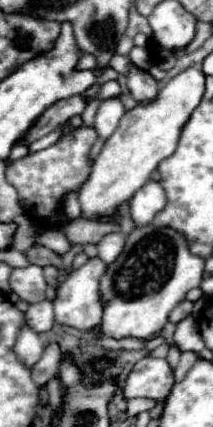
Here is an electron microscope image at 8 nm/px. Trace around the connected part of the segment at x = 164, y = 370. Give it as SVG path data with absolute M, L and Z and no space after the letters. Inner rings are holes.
M143 357L131 369L123 385L123 397L125 401L135 397L151 397L155 401L161 401L163 397L169 395L173 383L175 383L173 373L165 359Z

